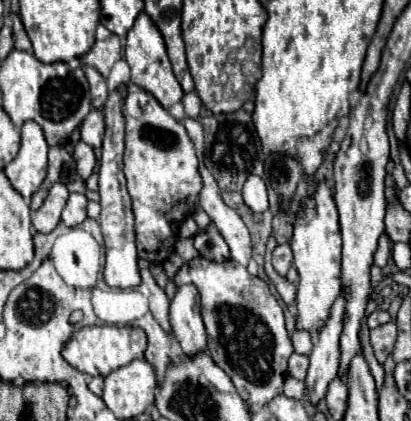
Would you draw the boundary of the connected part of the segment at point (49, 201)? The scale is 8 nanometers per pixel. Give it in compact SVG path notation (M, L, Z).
M54 183L44 205L40 207L40 211L34 213L34 227L40 231L40 233L50 233L54 231L54 227L60 223L60 213L68 201L68 189L64 183Z

